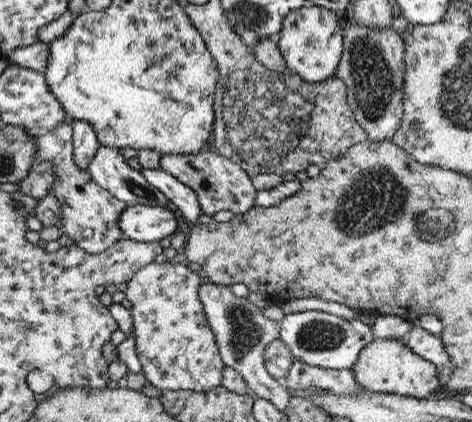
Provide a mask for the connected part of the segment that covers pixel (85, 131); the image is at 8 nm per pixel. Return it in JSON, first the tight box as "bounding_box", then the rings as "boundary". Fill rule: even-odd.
{"bounding_box":[72,119,99,172],"boundary":[[[75,119],[72,122],[72,151],[73,162],[86,172],[86,167],[95,155],[95,149],[99,147],[93,125],[83,119]]]}

